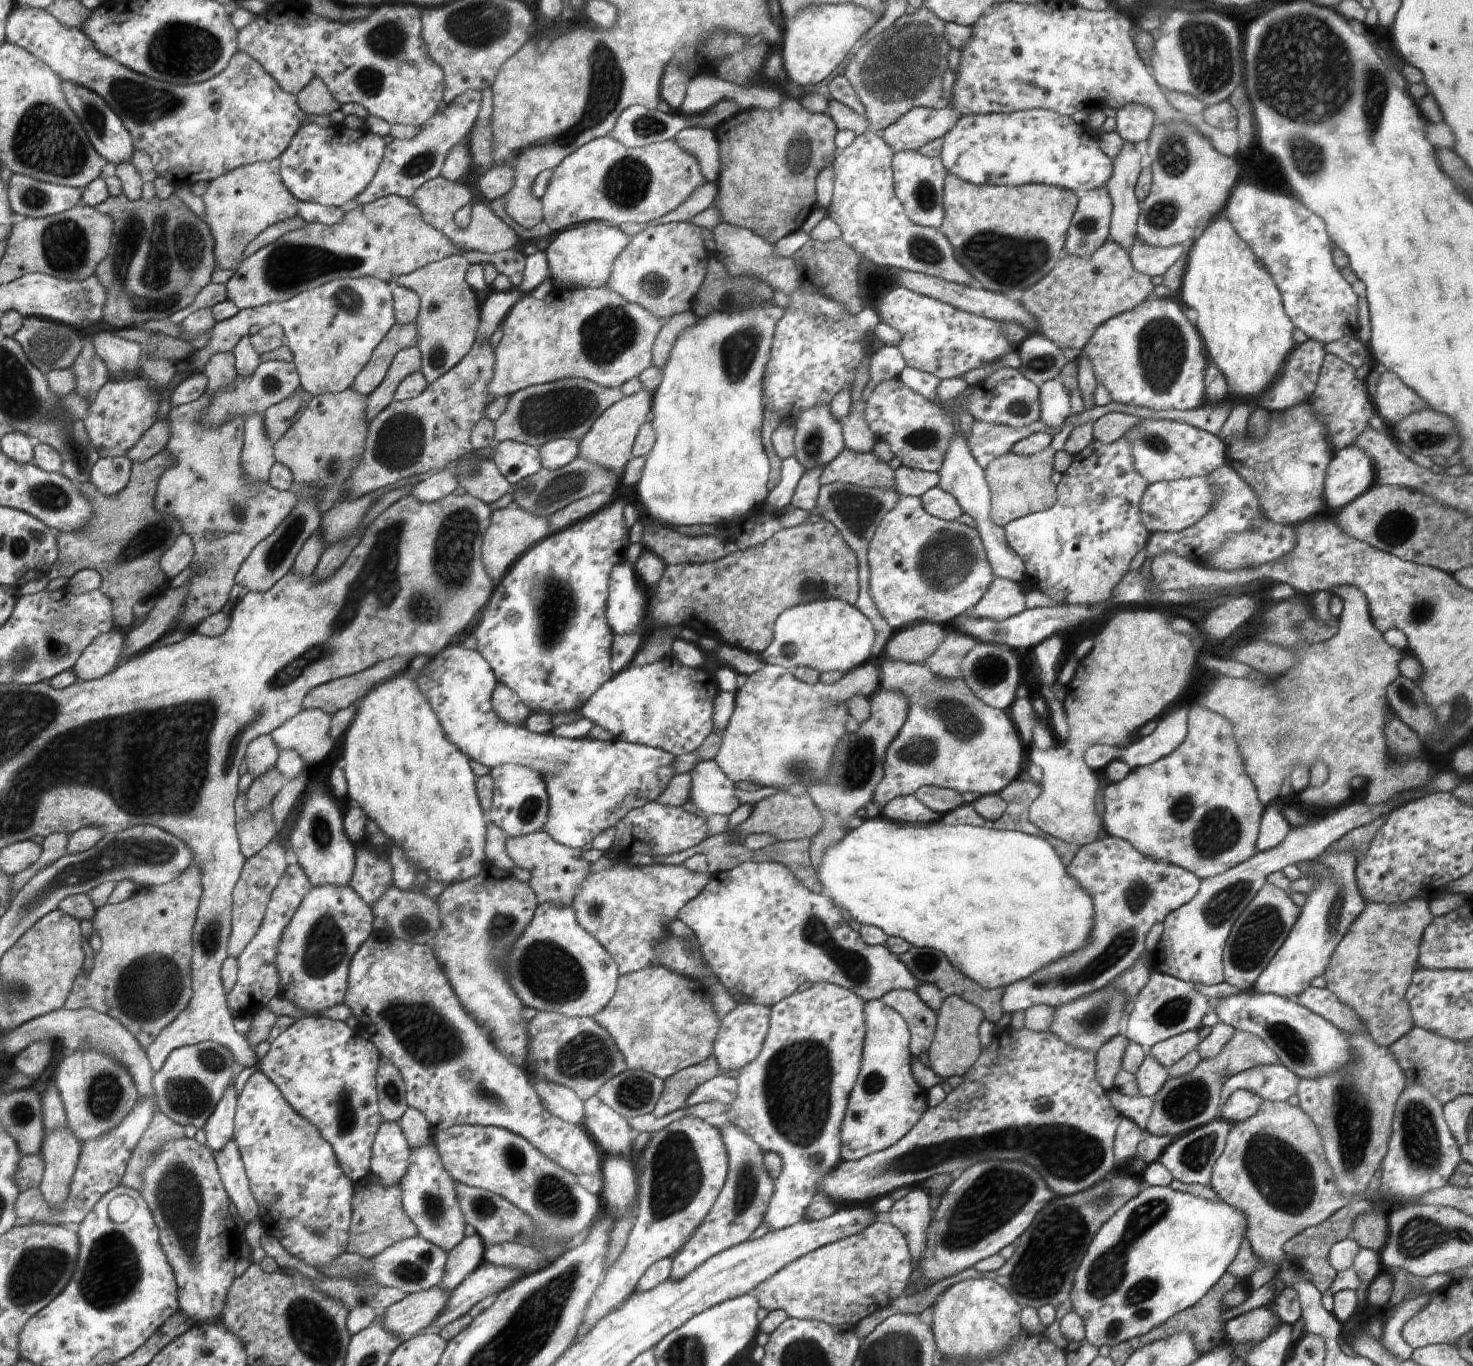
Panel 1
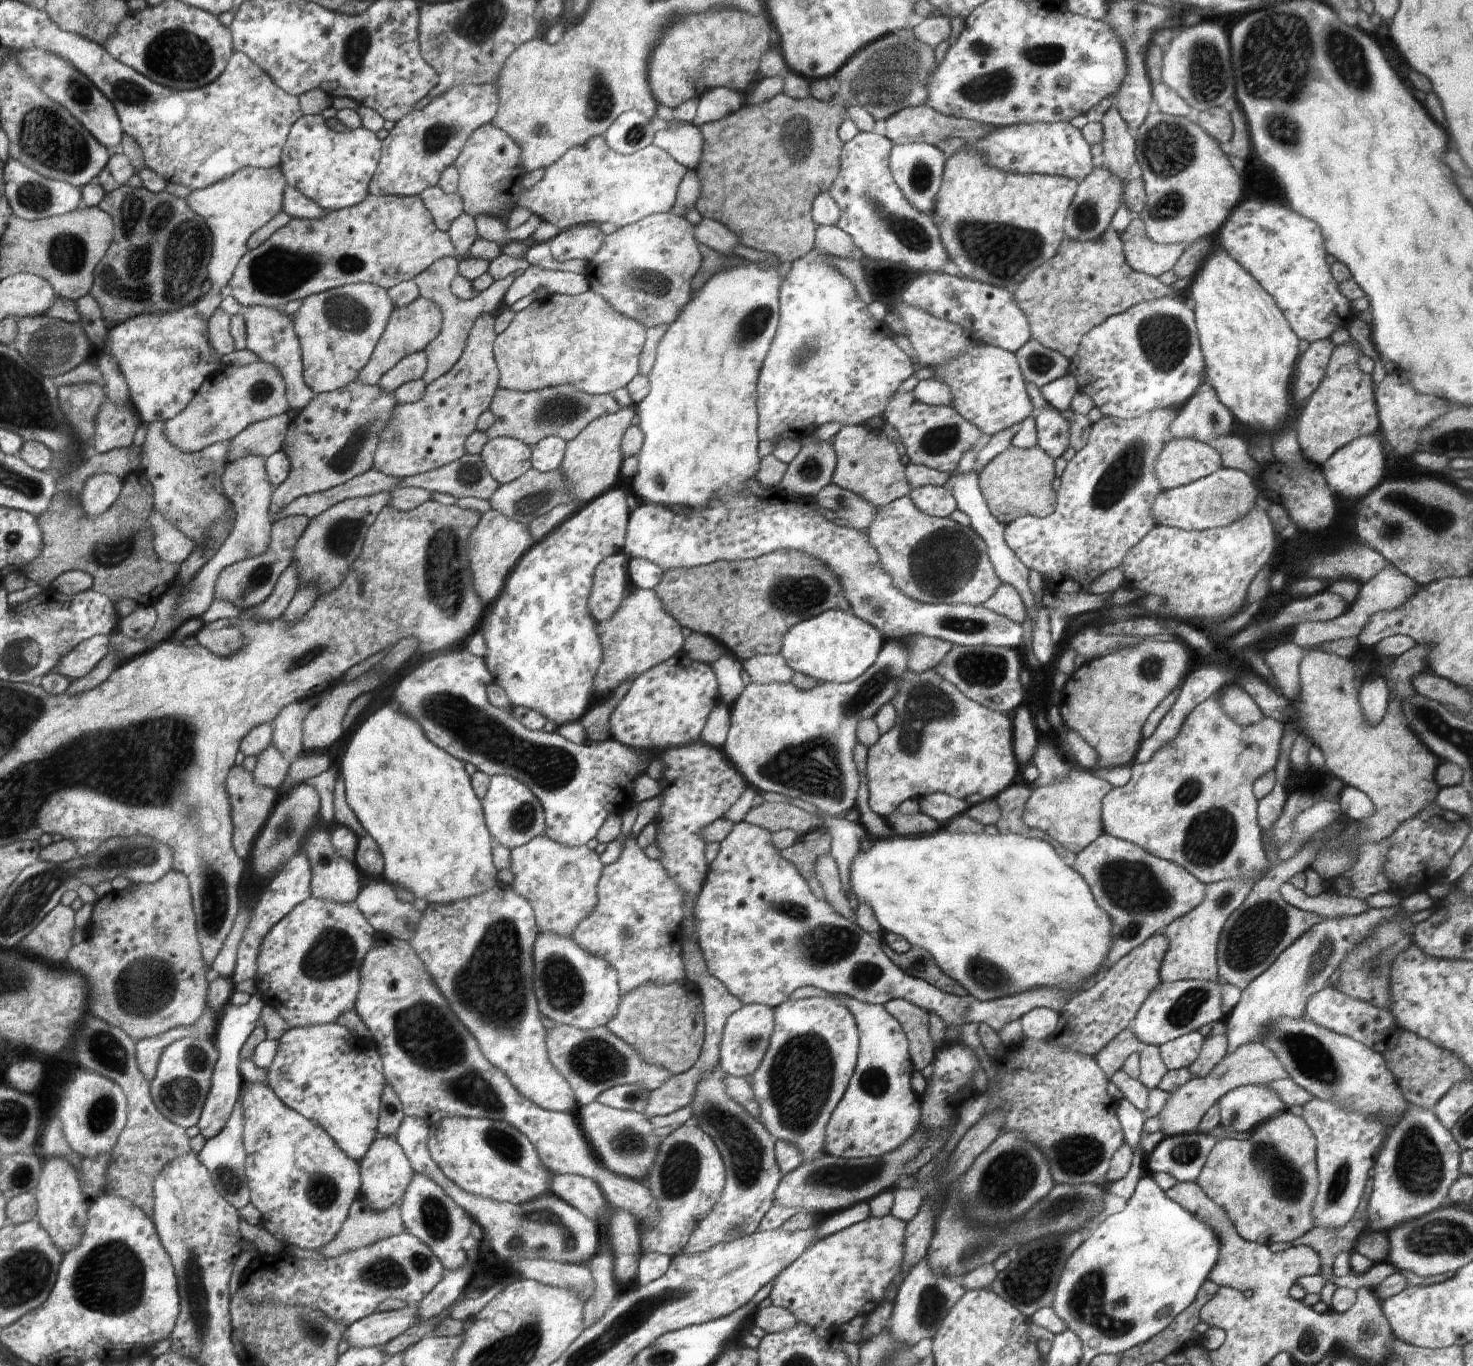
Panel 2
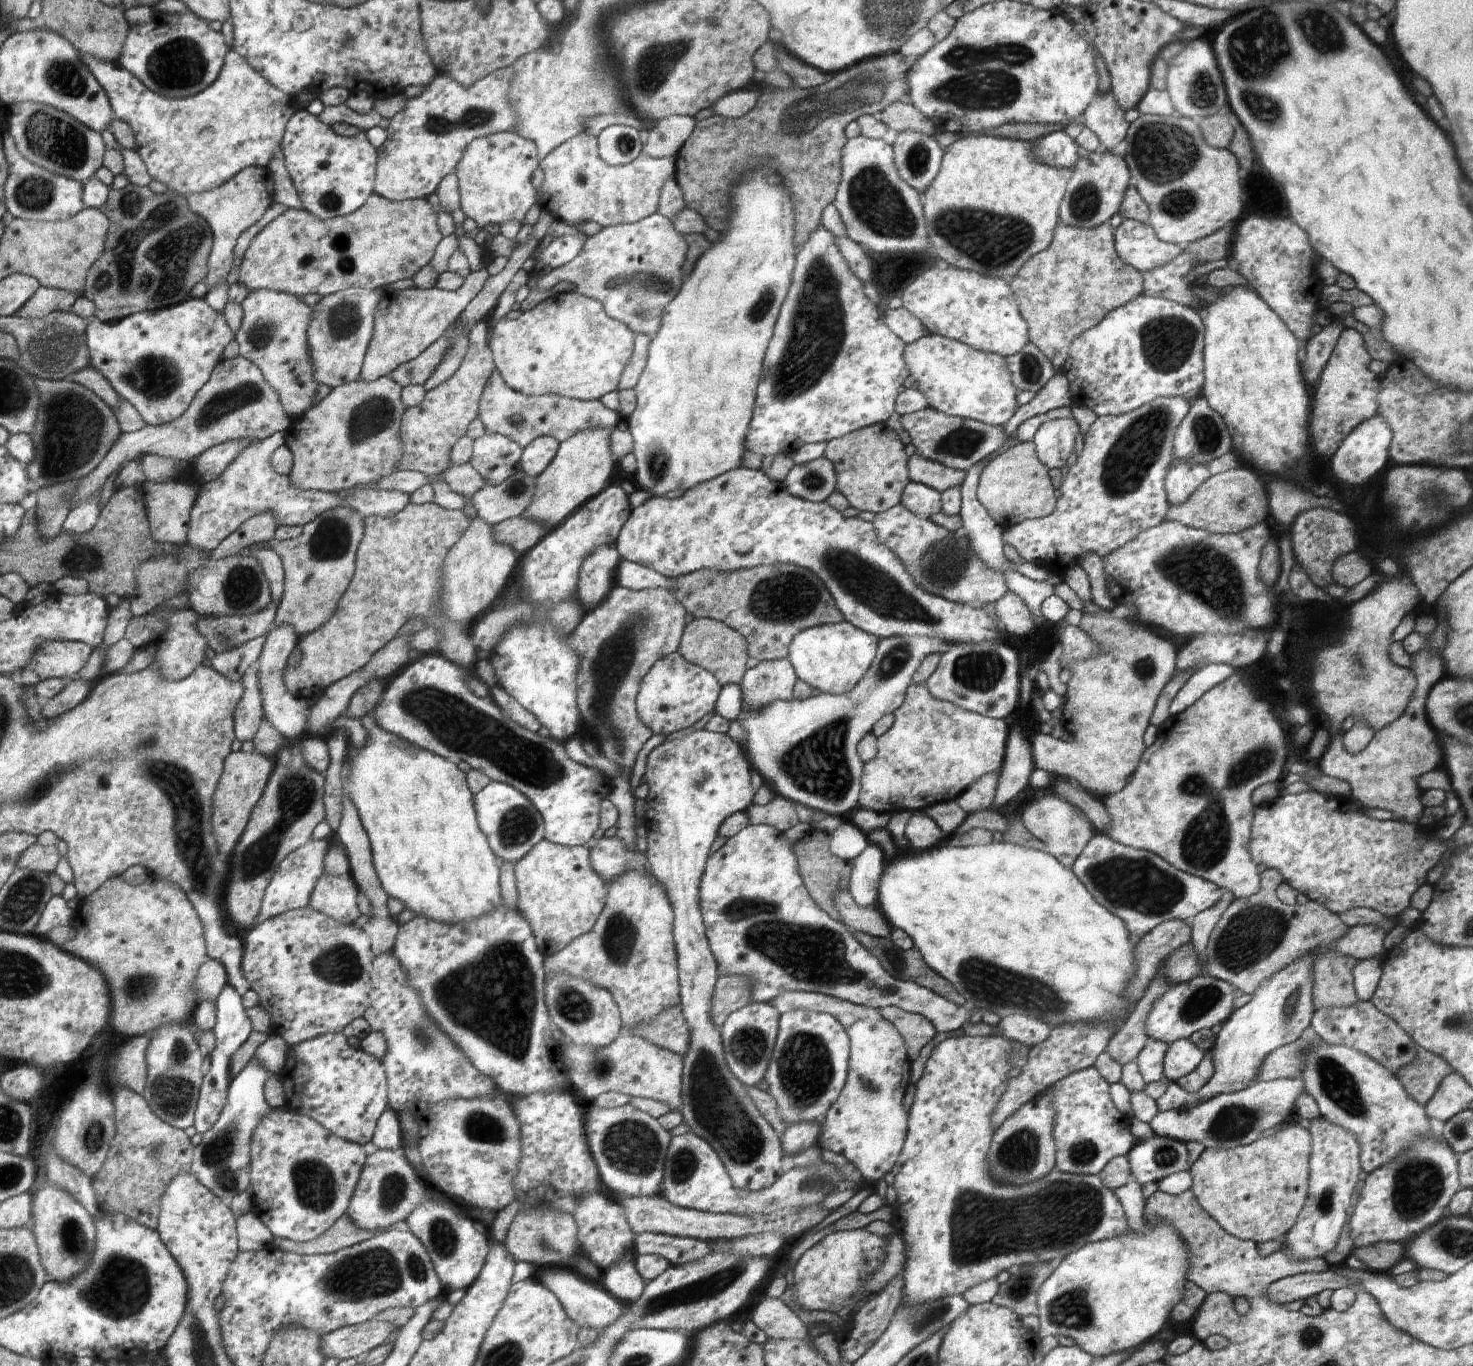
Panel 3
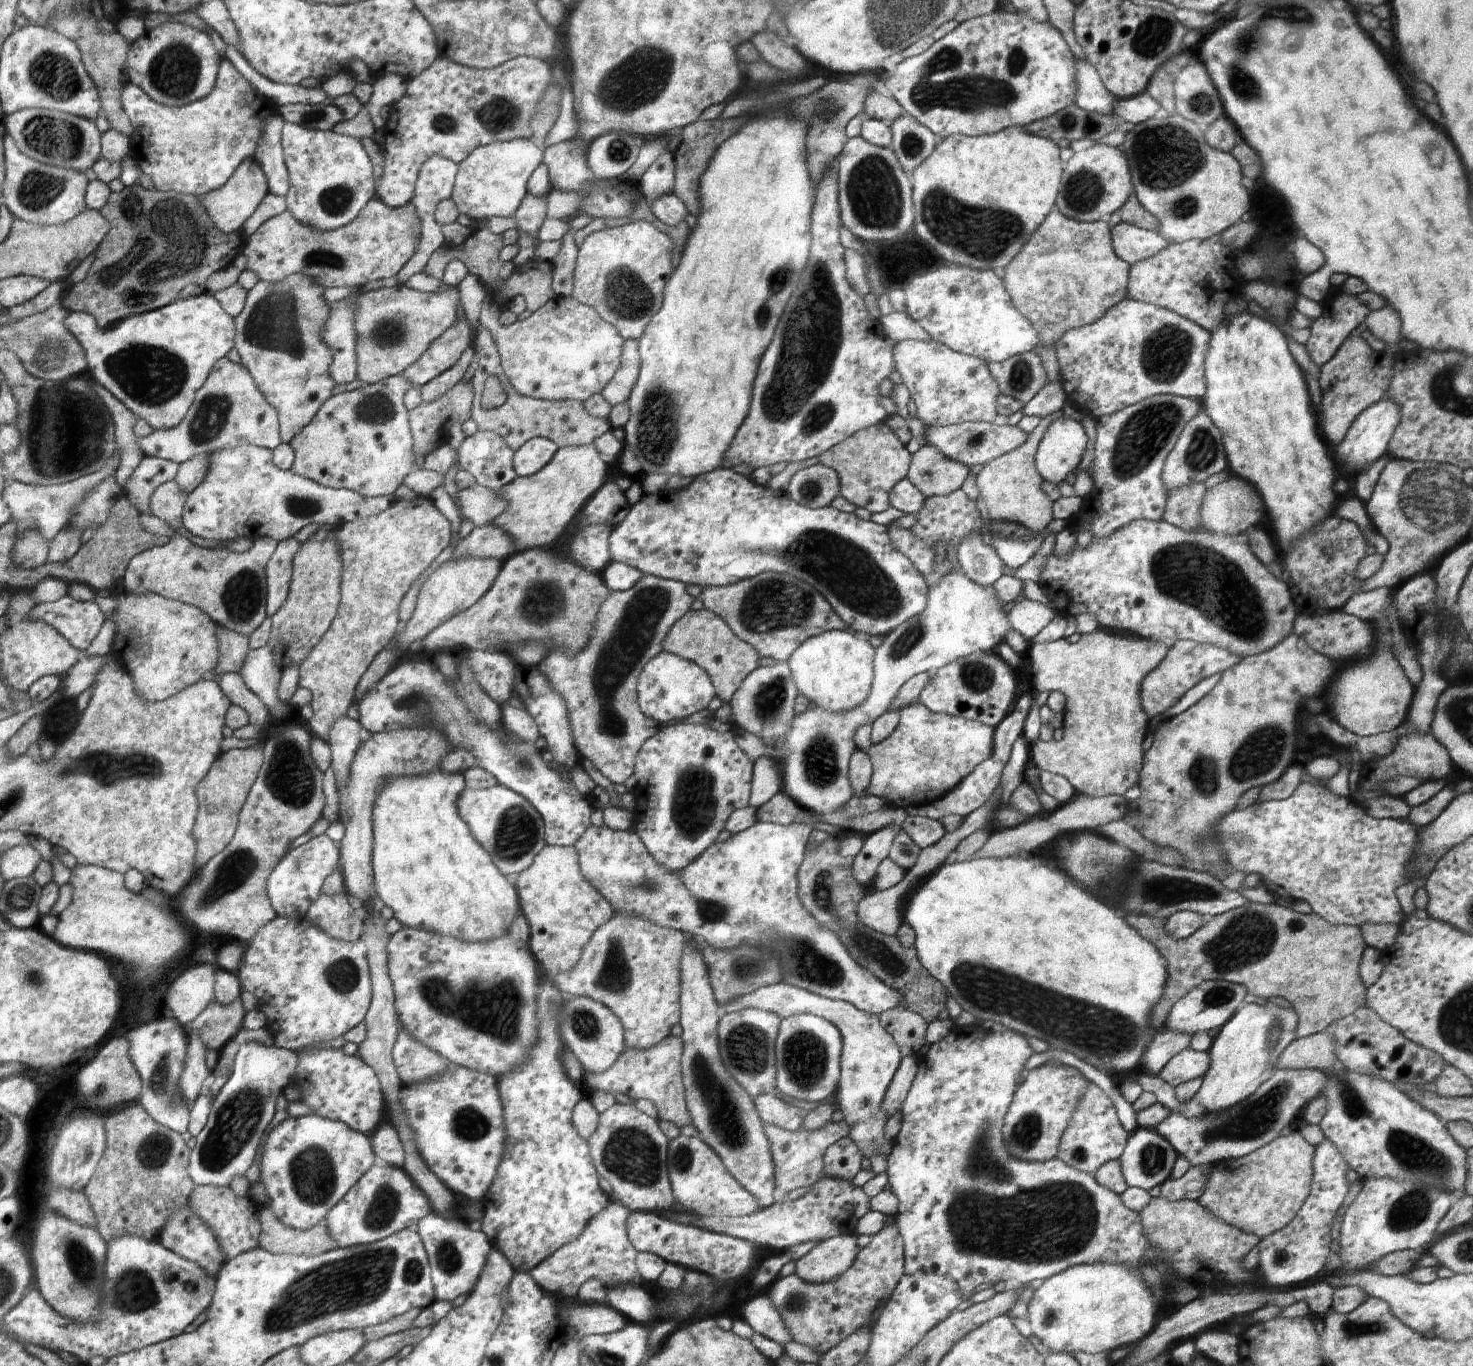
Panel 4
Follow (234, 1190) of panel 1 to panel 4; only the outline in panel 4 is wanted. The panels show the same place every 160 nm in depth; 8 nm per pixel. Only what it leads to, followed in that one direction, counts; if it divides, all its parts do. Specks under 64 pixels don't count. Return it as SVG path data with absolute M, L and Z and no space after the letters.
M247 1042L233 1058L229 1079L213 1098L207 1125L196 1137L189 1174L196 1186L228 1186L235 1176L245 1176L254 1162L258 1142L274 1116L274 1104L282 1090L298 1074L299 1058L286 1048Z

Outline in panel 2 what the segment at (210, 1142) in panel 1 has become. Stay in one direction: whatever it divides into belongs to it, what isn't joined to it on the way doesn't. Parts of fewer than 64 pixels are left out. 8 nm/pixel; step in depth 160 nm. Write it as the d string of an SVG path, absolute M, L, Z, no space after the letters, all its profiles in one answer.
M260 992L250 995L250 1000L242 1006L234 1006L230 1002L223 1009L223 1015L218 1020L217 1033L214 1043L218 1048L217 1066L213 1072L213 1084L210 1086L209 1096L206 1098L205 1108L201 1112L201 1120L198 1122L200 1134L206 1139L216 1137L225 1129L226 1122L233 1116L234 1106L238 1102L241 1089L243 1088L243 1077L240 1075L239 1063L240 1052L248 1036L254 1031L260 1021L260 1012L265 1003Z

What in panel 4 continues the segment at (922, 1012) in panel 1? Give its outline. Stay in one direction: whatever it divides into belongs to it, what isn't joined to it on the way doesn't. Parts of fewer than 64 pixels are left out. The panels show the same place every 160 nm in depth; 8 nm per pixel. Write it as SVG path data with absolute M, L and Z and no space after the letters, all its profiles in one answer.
M898 1006L879 1015L883 1026L893 1035L903 1056L918 1056L925 1044L928 1023L922 1015Z

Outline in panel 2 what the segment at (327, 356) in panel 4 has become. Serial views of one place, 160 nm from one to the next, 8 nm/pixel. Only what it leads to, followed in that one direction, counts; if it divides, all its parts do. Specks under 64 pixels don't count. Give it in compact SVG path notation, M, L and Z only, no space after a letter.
M248 306L245 314L245 328L248 332L248 345L246 349L254 352L263 362L270 362L272 366L278 366L278 372L286 378L286 394L290 394L290 402L294 402L294 408L290 410L302 410L316 397L313 390L306 386L304 378L304 359L301 355L301 344L293 327L293 316L284 316L277 310L266 306Z

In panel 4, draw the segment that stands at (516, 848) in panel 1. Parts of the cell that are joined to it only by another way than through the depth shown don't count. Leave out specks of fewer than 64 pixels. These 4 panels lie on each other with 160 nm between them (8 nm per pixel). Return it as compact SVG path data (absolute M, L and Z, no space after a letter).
M546 845L533 864L514 879L530 929L528 950L553 975L571 971L593 934L614 917L612 904L581 873L573 846Z

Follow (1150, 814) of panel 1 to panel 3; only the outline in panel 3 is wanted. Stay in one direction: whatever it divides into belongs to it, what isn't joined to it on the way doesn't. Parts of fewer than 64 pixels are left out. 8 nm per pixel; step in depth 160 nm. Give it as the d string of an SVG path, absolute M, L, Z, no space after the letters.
M1235 672L1229 676L1224 682L1218 683L1211 688L1206 694L1203 694L1192 706L1189 706L1184 712L1170 716L1163 724L1158 727L1156 740L1154 743L1145 747L1140 762L1136 770L1130 776L1126 786L1120 793L1109 795L1103 798L1105 810L1111 816L1111 824L1104 830L1111 839L1135 849L1144 849L1145 851L1154 853L1156 856L1169 862L1174 868L1182 872L1196 875L1197 877L1209 880L1223 891L1230 890L1236 898L1248 898L1259 891L1261 887L1261 876L1258 872L1257 864L1250 858L1249 840L1252 830L1252 821L1255 806L1252 804L1252 793L1259 786L1266 783L1275 783L1282 778L1282 768L1284 768L1284 760L1286 760L1286 736L1284 736L1284 728L1280 726L1282 720L1278 718L1275 705L1270 704L1264 699L1258 698L1254 691L1254 678L1246 678L1240 673Z

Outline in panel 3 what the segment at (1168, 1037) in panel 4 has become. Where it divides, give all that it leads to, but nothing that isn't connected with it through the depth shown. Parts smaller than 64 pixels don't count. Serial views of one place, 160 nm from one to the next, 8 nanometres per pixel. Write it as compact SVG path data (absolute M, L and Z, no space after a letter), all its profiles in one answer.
M1149 1037L1146 1046L1136 1057L1136 1066L1146 1084L1159 1081L1163 1076L1163 1060L1169 1043Z

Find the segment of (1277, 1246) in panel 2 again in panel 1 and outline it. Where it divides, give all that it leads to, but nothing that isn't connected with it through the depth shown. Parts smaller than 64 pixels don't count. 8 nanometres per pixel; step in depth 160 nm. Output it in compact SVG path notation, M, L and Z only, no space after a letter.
M1366 1198L1352 1200L1342 1208L1339 1208L1323 1223L1308 1227L1284 1243L1283 1249L1285 1254L1291 1256L1294 1264L1298 1264L1299 1270L1308 1271L1312 1274L1313 1280L1311 1282L1321 1293L1333 1285L1337 1275L1336 1269L1332 1268L1329 1263L1329 1250L1332 1248L1332 1245L1338 1241L1350 1238L1355 1218L1358 1218L1358 1215L1370 1212L1373 1207L1375 1207L1375 1204Z

